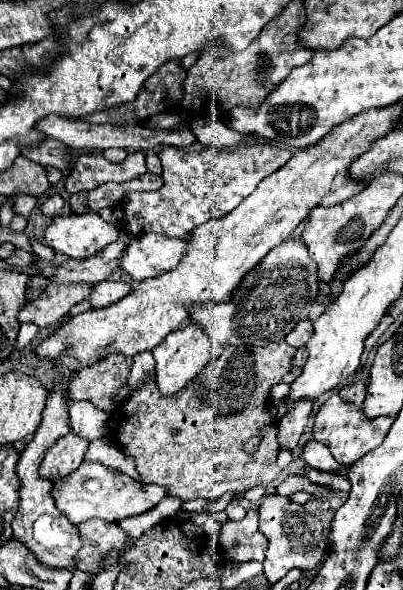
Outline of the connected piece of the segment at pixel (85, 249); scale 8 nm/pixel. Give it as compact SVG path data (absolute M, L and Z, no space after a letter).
M70 214L70 216L58 216L52 220L52 224L46 228L46 244L52 246L56 252L66 254L70 258L88 258L100 252L104 246L114 242L118 238L118 228L104 222L98 214Z

